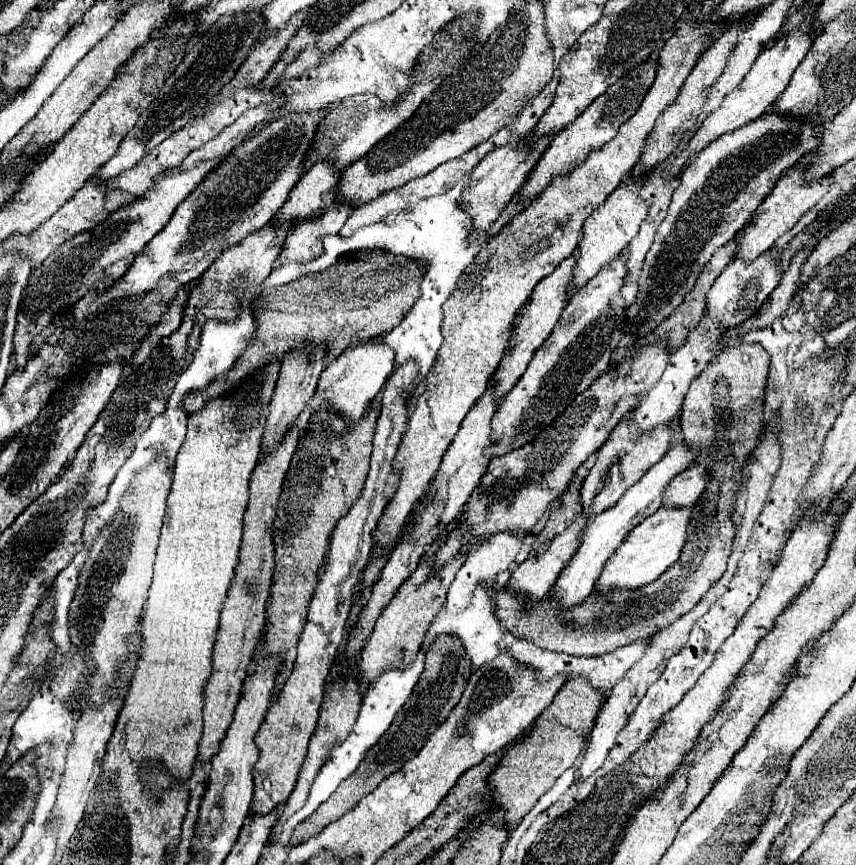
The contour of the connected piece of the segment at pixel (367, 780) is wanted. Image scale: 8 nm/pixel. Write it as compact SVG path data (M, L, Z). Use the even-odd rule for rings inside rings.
M438 635L426 651L424 673L420 675L416 687L412 689L412 695L402 705L400 713L396 713L388 733L384 733L384 737L380 737L380 741L366 753L364 761L360 763L360 769L356 769L356 773L352 773L352 777L348 777L340 785L340 789L336 789L336 793L328 801L324 801L320 805L320 809L316 809L316 813L312 813L312 817L308 817L300 825L296 825L296 829L290 835L288 845L290 847L300 845L300 843L308 841L310 837L314 837L316 833L320 833L326 825L334 823L344 813L354 809L362 797L366 797L380 785L382 779L386 779L388 775L398 771L408 759L412 759L422 749L422 745L428 741L428 737L446 721L448 713L456 707L456 703L462 697L464 687L468 685L470 675L472 675L472 663L470 663L470 657L466 655L466 649L464 649L460 637Z

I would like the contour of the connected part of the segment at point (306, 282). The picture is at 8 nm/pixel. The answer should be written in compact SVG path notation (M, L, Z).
M362 249L342 255L340 261L320 273L304 275L298 281L264 289L250 303L250 311L256 321L254 341L240 355L240 359L230 367L228 373L220 375L214 385L206 391L190 391L182 399L182 411L192 413L202 409L210 399L230 393L244 377L252 375L260 365L268 361L284 361L296 345L304 343L326 343L326 353L336 359L352 341L362 341L364 337L378 337L394 329L412 309L420 297L420 281L426 273L426 263L420 263L406 255L392 255L382 249Z

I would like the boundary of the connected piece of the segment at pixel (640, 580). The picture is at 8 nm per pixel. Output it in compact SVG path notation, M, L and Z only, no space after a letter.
M660 507L652 517L646 517L624 539L620 549L608 559L598 581L596 591L610 591L614 585L624 589L638 589L658 579L670 565L674 565L688 539L688 525L694 507Z

